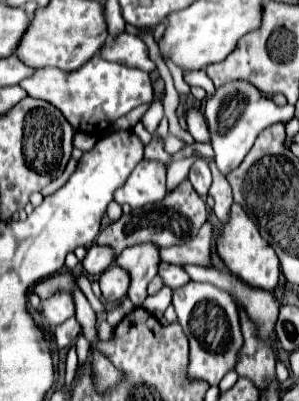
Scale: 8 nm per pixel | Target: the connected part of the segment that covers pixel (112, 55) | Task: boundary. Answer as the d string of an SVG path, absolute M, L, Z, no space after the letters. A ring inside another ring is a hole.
M121 32L121 36L115 36L111 42L107 42L103 46L103 50L99 50L99 54L101 54L101 58L105 58L109 62L119 62L119 64L139 68L145 72L155 70L155 64L151 62L143 40L129 32Z

